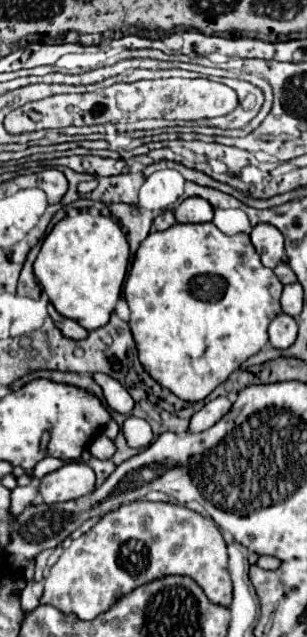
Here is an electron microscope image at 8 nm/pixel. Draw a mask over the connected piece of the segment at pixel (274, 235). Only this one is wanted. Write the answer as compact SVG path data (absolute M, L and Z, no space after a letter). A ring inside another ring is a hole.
M258 223L250 233L252 245L256 253L262 257L262 263L274 269L280 261L284 261L284 237L270 223Z

